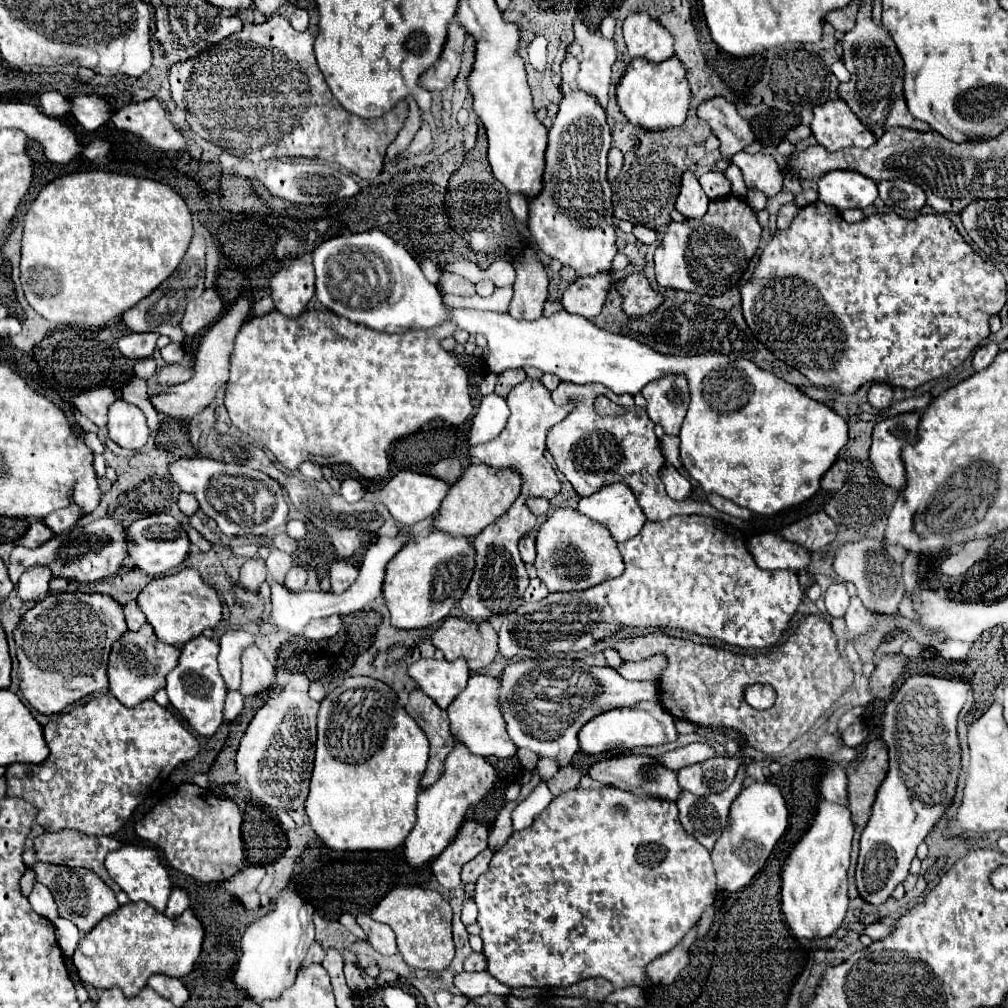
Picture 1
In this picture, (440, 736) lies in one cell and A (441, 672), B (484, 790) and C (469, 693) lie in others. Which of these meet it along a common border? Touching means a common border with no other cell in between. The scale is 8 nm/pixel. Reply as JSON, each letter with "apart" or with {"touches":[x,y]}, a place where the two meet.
{"A":{"touches":[430,698]},"B":{"touches":[442,768]},"C":{"touches":[450,726]}}

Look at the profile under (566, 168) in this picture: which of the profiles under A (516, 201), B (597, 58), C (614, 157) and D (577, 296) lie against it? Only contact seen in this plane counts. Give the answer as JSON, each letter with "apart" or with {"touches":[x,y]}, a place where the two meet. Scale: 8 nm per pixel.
{"A":{"touches":[527,210]},"B":{"touches":[592,95]},"C":{"touches":[607,165]},"D":{"touches":[594,274]}}

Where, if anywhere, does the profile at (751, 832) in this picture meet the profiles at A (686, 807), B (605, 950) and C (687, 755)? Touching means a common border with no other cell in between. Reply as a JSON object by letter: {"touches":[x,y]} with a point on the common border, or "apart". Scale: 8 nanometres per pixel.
{"A":{"touches":[728,818]},"B":{"touches":[714,871]},"C":"apart"}

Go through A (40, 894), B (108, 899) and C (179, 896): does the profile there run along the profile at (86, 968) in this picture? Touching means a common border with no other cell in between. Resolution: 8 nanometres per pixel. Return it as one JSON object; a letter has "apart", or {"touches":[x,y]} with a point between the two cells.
{"A":"apart","B":{"touches":[101,919]},"C":{"touches":[176,916]}}

